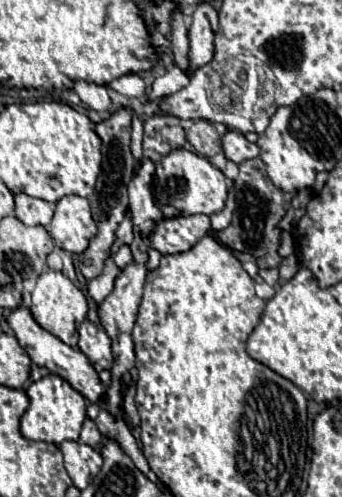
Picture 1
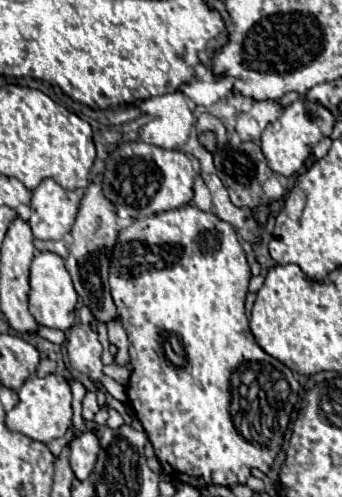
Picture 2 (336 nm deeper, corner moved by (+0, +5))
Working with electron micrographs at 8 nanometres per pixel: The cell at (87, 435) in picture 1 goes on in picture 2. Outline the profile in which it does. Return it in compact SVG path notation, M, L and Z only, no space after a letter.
M87 391L85 399L83 399L83 419L85 419L85 421L91 421L91 419L93 419L93 415L95 415L97 411L99 411L97 397L95 397L95 393Z

